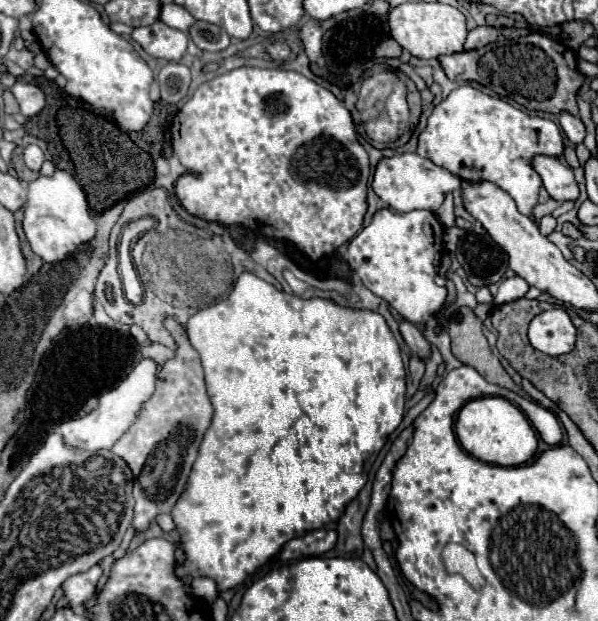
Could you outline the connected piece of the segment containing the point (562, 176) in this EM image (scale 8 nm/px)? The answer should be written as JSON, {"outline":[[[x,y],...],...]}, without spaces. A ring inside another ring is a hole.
{"outline":[[[539,154],[531,158],[531,166],[541,176],[543,186],[553,200],[559,200],[559,202],[577,200],[579,188],[573,178],[573,170],[565,166],[559,158]]]}

